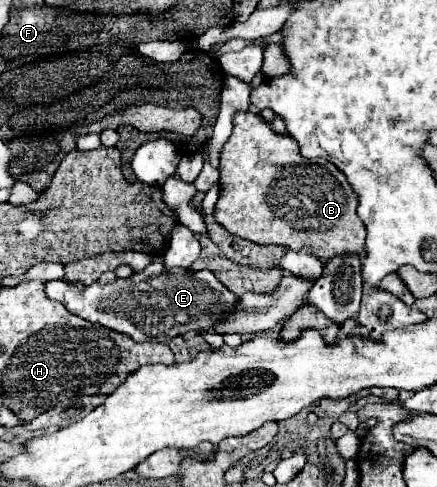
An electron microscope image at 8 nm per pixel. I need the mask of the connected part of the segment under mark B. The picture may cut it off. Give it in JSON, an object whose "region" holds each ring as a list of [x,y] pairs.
{"region":[[[241,111],[241,113],[237,113],[237,117],[233,117],[233,133],[231,133],[229,141],[225,143],[225,147],[221,149],[219,173],[221,173],[221,177],[219,177],[219,201],[217,201],[217,207],[215,207],[215,221],[223,229],[227,229],[231,235],[237,235],[241,239],[253,241],[257,245],[283,245],[283,247],[293,249],[293,251],[309,247],[309,251],[315,257],[319,257],[321,261],[327,261],[329,257],[339,255],[339,253],[357,253],[357,255],[363,255],[363,249],[365,249],[365,225],[357,217],[357,211],[355,211],[357,209],[357,195],[353,193],[353,189],[347,183],[345,175],[337,167],[333,167],[329,161],[325,161],[325,159],[305,159],[299,153],[297,143],[289,135],[279,135],[273,129],[269,129],[269,123],[265,123],[261,115],[251,113],[251,111]]]}

